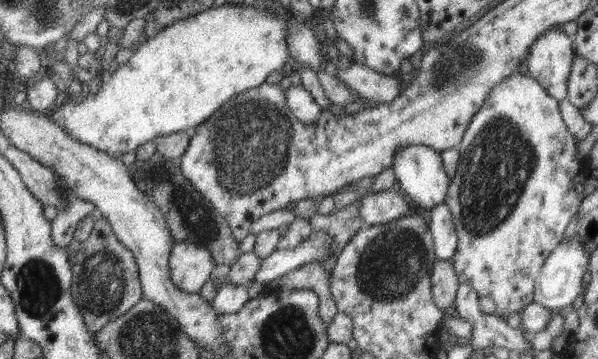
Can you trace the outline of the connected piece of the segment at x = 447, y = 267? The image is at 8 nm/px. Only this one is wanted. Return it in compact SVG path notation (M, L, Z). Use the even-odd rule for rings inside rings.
M436 260L432 266L431 279L434 303L445 310L454 303L460 285L453 264L449 260Z

